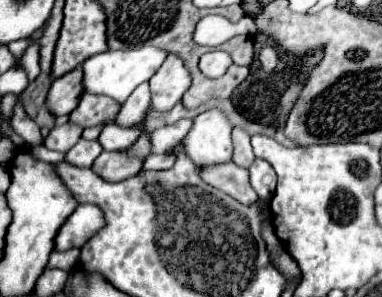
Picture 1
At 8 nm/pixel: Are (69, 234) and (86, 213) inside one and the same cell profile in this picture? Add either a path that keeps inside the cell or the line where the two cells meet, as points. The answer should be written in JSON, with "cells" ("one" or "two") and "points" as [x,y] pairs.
{"cells":"one","points":[[77,226]]}

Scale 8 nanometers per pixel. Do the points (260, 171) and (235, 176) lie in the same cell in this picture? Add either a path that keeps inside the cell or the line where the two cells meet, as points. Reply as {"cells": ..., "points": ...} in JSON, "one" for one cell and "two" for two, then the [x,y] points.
{"cells":"two","points":[[248,169],[250,174],[251,186],[253,187],[253,190],[255,190],[255,192],[258,194],[258,199],[260,201]]}

